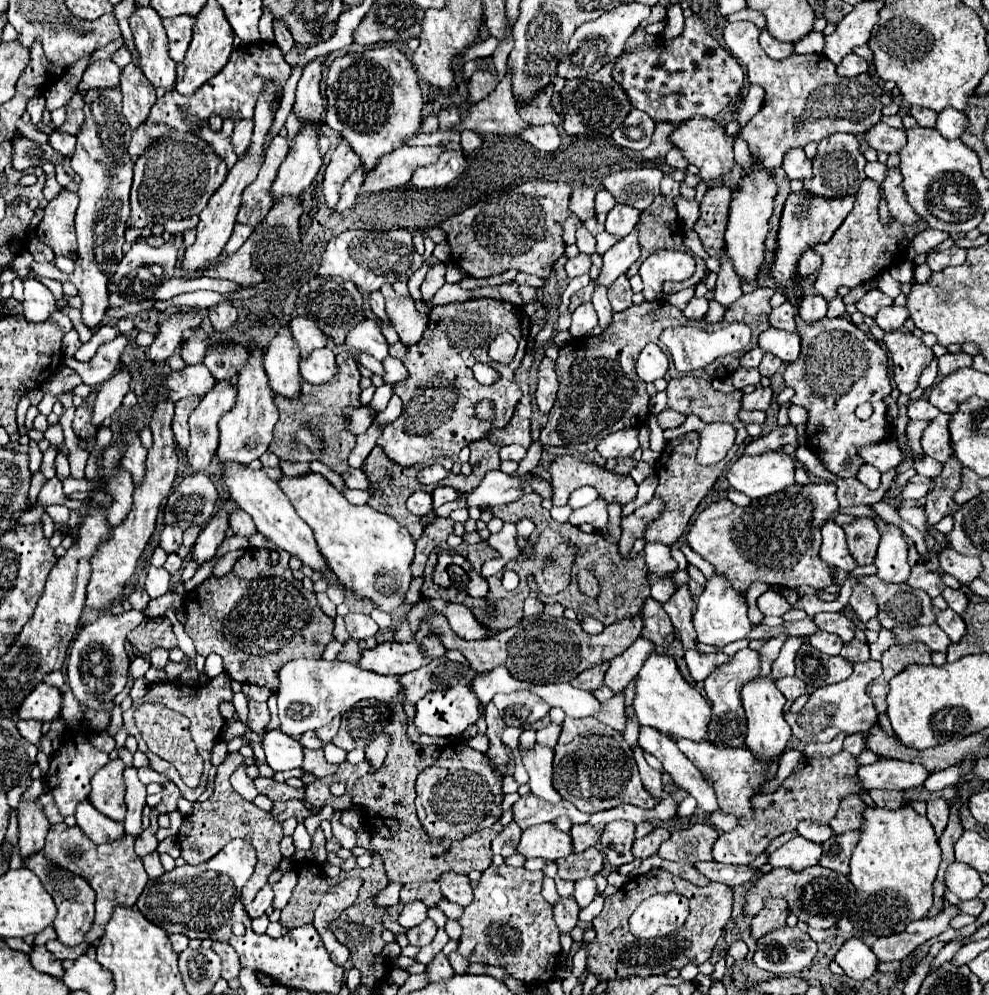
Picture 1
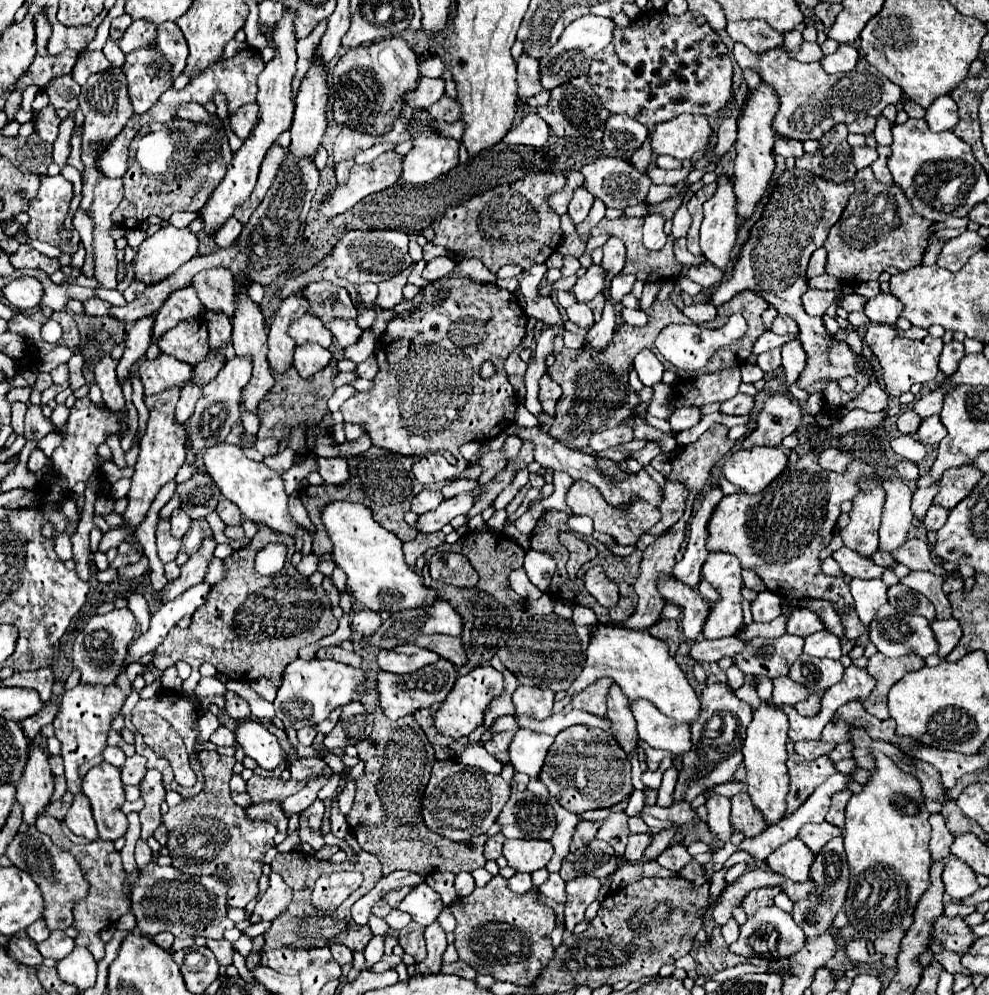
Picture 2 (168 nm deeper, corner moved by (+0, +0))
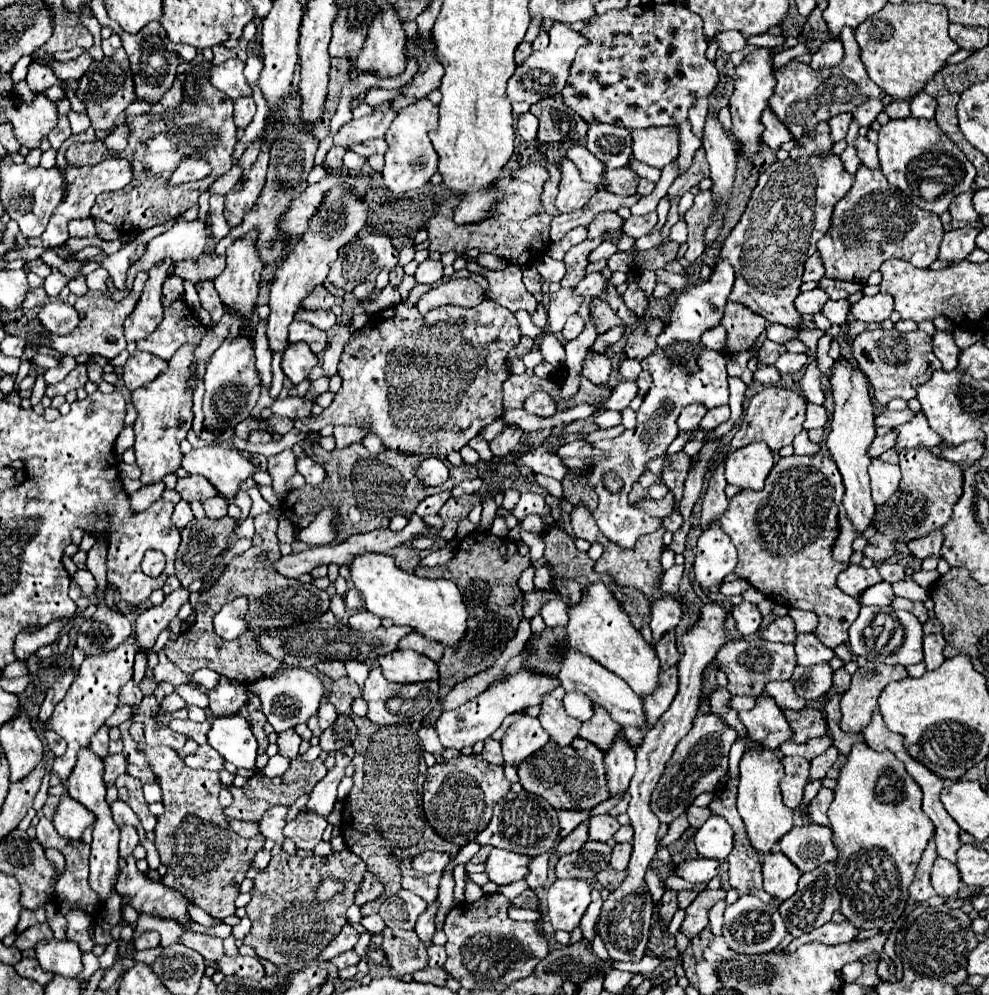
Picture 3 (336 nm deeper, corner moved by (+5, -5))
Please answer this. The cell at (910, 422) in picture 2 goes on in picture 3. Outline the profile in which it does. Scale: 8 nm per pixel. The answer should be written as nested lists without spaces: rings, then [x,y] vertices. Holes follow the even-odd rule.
[[[891,430],[891,432],[885,434],[885,436],[877,436],[877,438],[873,440],[873,444],[869,446],[869,456],[879,458],[885,450],[895,448],[895,442],[897,442],[897,432],[895,432],[895,430]]]

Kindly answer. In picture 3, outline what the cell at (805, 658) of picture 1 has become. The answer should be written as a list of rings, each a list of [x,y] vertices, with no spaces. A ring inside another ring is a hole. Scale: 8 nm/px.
[[[827,662],[817,666],[797,666],[789,682],[795,686],[795,692],[805,700],[815,700],[827,694],[833,684],[833,670]]]

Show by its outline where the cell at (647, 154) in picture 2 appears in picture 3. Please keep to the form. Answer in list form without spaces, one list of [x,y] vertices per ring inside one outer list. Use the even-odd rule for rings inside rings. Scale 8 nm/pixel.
[[[617,168],[617,170],[607,170],[605,172],[607,182],[609,182],[609,190],[617,196],[631,196],[635,194],[635,188],[639,184],[639,176],[629,168]]]

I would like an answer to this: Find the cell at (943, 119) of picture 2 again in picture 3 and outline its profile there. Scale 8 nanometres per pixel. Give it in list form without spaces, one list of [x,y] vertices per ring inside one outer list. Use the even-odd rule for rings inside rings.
[[[921,94],[921,96],[915,96],[909,104],[911,104],[911,114],[915,118],[925,118],[925,120],[933,120],[935,118],[937,102],[933,100],[933,96]]]

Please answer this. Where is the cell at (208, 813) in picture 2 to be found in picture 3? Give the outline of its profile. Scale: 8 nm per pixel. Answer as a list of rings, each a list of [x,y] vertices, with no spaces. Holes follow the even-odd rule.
[[[139,742],[139,746],[145,750],[151,770],[159,778],[163,790],[165,814],[157,818],[155,826],[155,846],[161,864],[167,866],[163,882],[185,894],[193,904],[215,918],[233,916],[237,910],[235,898],[239,896],[239,886],[251,868],[251,860],[263,848],[265,836],[257,834],[253,838],[241,838],[229,828],[223,806],[219,804],[219,792],[223,788],[219,772],[191,770],[175,750],[165,746],[151,748],[143,742]]]

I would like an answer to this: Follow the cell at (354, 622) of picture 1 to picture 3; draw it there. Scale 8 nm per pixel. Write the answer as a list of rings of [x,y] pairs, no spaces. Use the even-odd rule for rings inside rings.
[[[367,610],[355,612],[353,616],[347,618],[347,622],[349,622],[349,626],[351,626],[353,630],[361,630],[361,632],[365,632],[365,630],[375,630],[375,628],[381,626],[381,618],[375,616],[375,614],[371,614],[371,612],[367,612]]]

